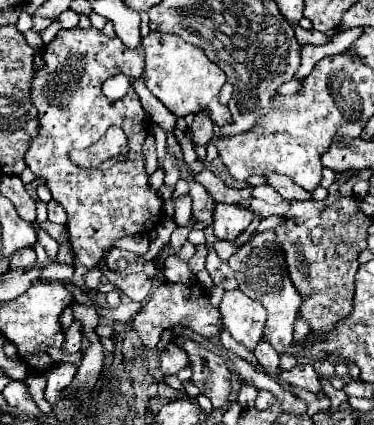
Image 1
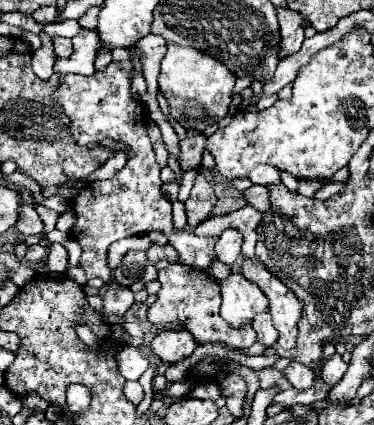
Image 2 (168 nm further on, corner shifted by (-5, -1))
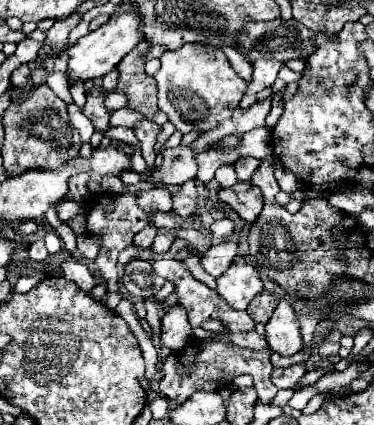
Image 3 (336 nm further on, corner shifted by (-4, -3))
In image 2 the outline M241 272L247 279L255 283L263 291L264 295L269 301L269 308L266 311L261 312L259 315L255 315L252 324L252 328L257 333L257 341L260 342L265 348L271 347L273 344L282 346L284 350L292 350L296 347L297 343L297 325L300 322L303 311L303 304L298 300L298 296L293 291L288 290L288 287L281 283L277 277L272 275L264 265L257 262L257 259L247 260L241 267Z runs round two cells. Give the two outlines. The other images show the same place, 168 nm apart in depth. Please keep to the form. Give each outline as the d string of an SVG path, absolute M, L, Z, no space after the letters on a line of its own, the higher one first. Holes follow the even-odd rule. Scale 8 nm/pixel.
M257 259L247 260L241 267L247 279L263 291L269 301L269 312L277 329L277 342L284 350L292 350L297 343L297 325L300 322L303 304L298 296L272 275Z
M266 308L266 311L259 315L255 315L251 324L257 333L257 341L265 348L270 348L271 345L277 342L277 329L274 327L269 308Z

